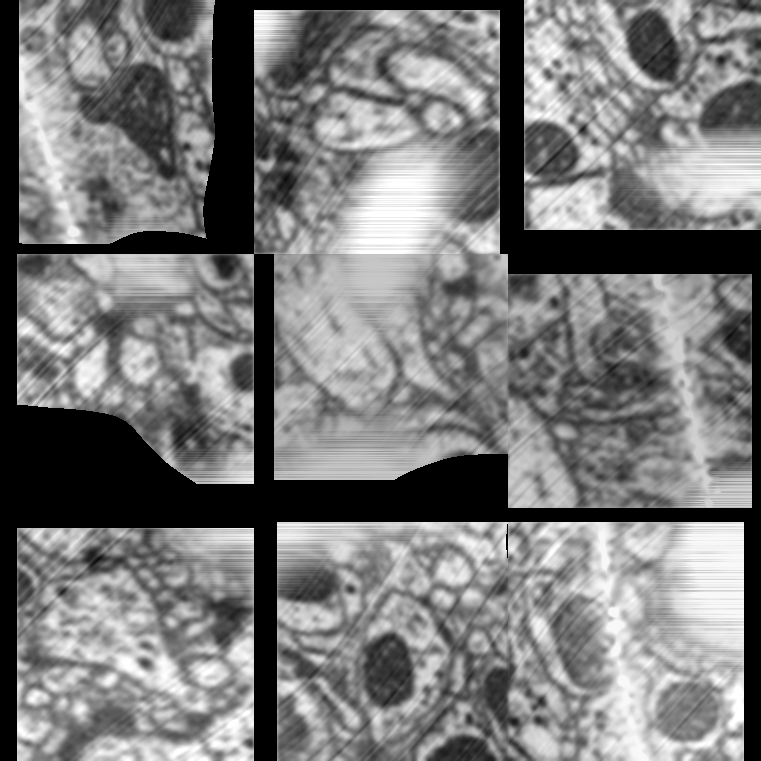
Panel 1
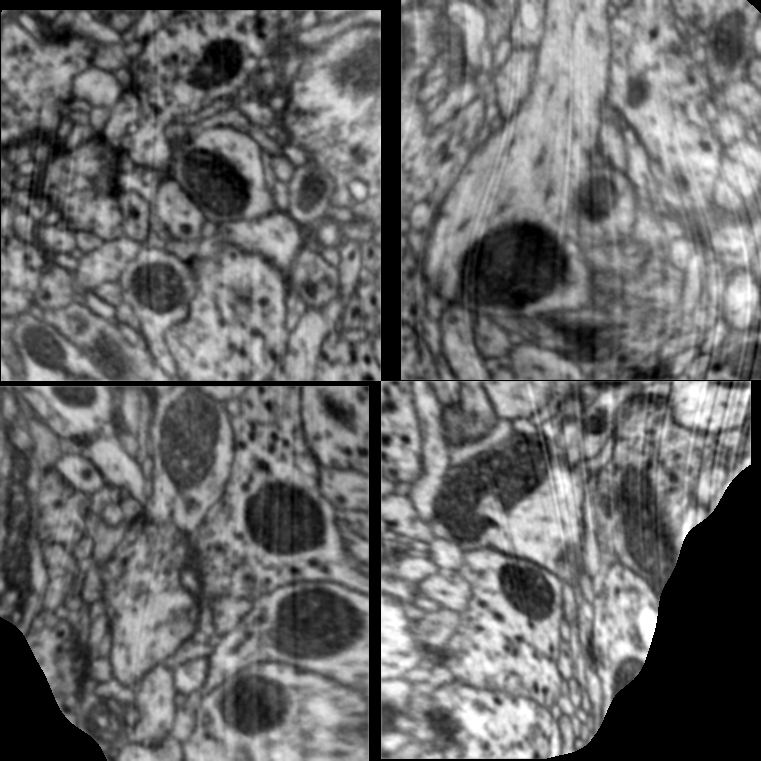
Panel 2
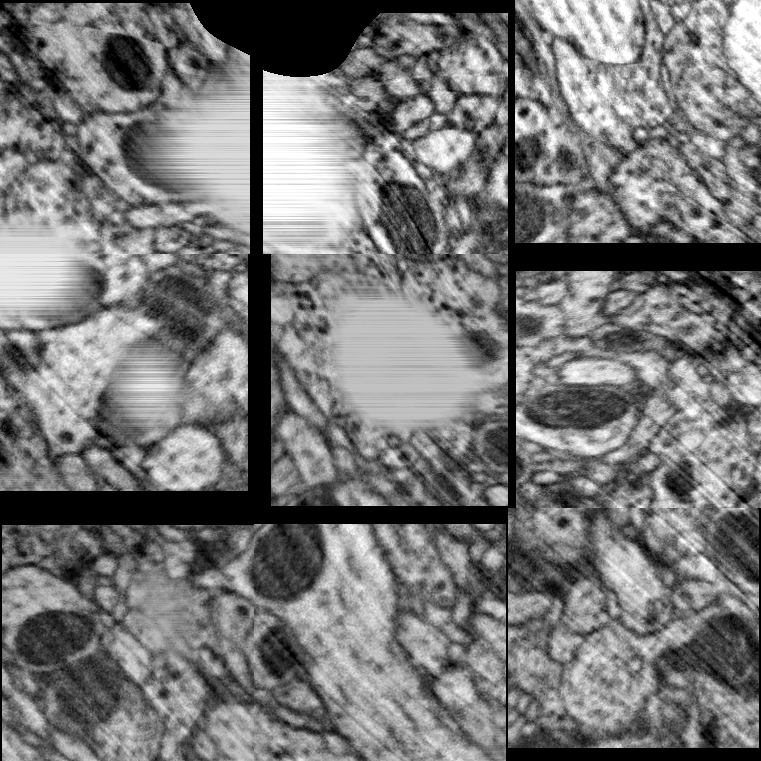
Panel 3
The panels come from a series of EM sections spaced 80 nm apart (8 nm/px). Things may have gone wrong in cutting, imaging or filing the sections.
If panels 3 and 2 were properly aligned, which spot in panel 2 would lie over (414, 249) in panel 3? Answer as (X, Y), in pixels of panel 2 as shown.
(196, 414)

